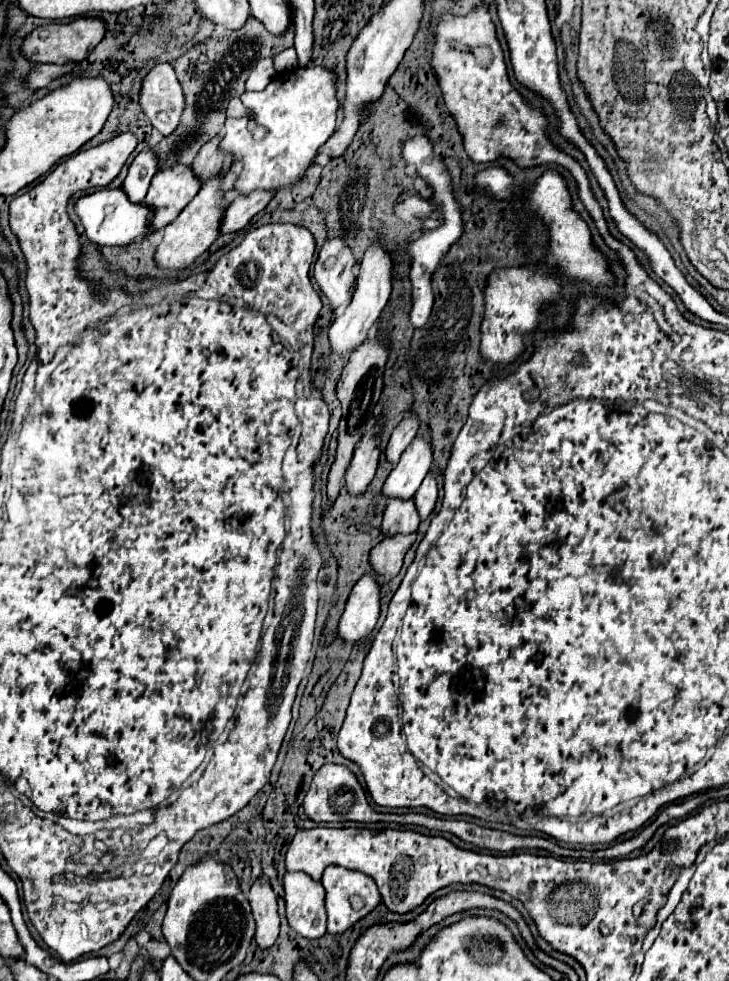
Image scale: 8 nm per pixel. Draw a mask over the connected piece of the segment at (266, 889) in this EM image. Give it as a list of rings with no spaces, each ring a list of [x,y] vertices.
[[[260,876],[248,894],[254,920],[256,920],[256,942],[260,948],[270,948],[274,940],[278,938],[278,910],[276,910],[276,894],[268,880],[262,882],[264,876]]]

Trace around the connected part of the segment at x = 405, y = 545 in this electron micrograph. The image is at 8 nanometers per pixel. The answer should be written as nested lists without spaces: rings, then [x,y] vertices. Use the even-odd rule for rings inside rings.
[[[416,534],[384,538],[370,552],[370,566],[372,566],[372,570],[378,576],[382,576],[382,578],[394,578],[400,572],[404,554],[408,552],[408,548],[412,546],[414,540],[416,540]]]

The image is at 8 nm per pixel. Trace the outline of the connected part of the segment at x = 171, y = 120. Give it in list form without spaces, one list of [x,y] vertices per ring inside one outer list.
[[[158,62],[146,74],[138,104],[160,134],[168,136],[174,132],[184,108],[184,94],[170,62]]]

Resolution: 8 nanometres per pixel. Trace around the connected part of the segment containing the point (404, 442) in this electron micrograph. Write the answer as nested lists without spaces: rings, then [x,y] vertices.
[[[408,412],[404,416],[404,420],[392,432],[392,436],[388,440],[388,446],[384,450],[384,456],[386,456],[386,460],[392,466],[400,460],[400,456],[404,454],[404,450],[408,448],[408,444],[412,442],[412,438],[416,436],[416,430],[418,430],[418,420],[416,420],[416,416],[412,412]]]

